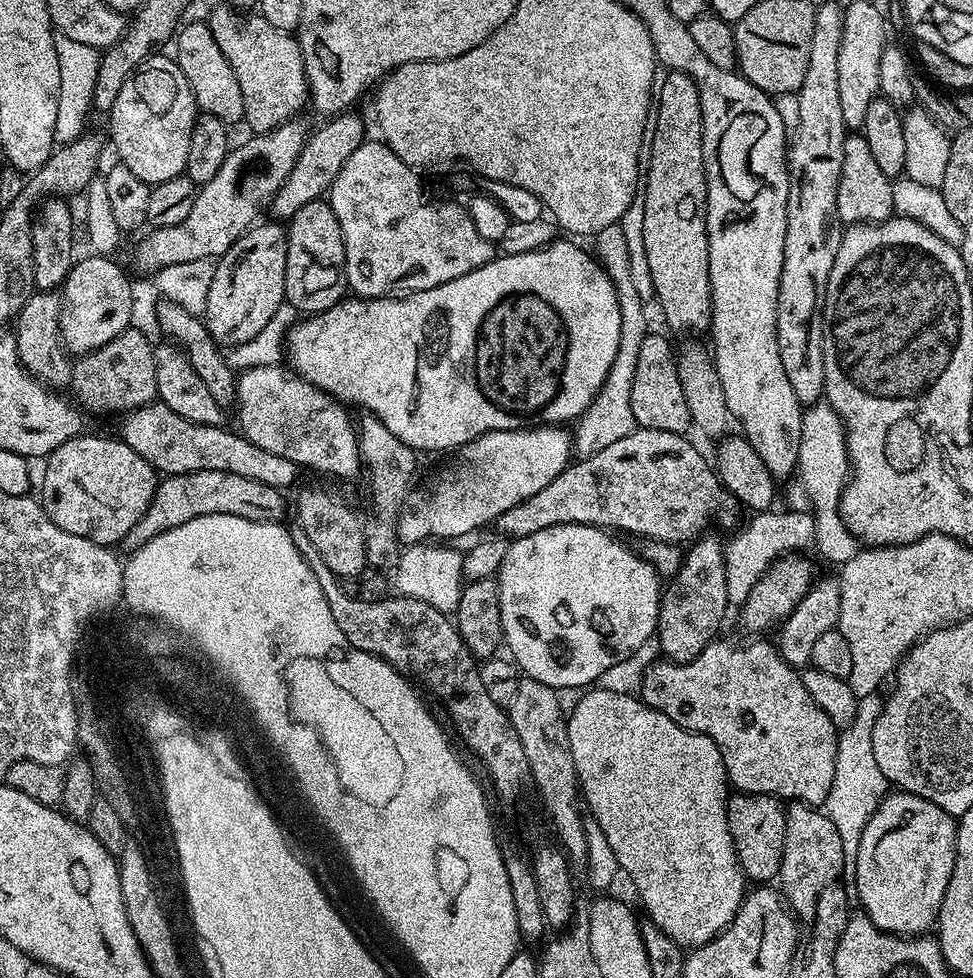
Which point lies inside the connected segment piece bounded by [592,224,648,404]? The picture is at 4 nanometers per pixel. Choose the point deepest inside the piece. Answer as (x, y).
(610, 249)

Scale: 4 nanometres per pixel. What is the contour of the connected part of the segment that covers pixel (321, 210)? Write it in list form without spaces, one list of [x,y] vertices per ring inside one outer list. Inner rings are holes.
[[[325,199],[308,202],[298,210],[288,221],[287,254],[286,254],[286,278],[284,279],[284,299],[297,310],[297,313],[315,315],[324,312],[334,305],[346,292],[344,279],[345,244],[342,242],[342,230],[335,217],[332,205]]]

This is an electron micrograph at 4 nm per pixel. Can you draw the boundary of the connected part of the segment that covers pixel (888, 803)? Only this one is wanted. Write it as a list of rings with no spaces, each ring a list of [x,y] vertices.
[[[899,790],[889,791],[884,800],[878,806],[878,810],[874,810],[874,814],[870,818],[870,822],[866,822],[866,830],[862,830],[862,838],[858,842],[858,858],[856,859],[856,879],[854,887],[856,887],[856,896],[860,899],[863,915],[868,916],[874,922],[874,926],[878,926],[884,932],[890,932],[893,936],[919,936],[929,931],[928,927],[935,925],[940,918],[940,907],[942,906],[942,898],[946,894],[946,886],[950,886],[950,878],[954,870],[954,862],[956,861],[956,825],[957,817],[951,816],[946,810],[942,810],[942,806],[934,806],[934,802],[930,802],[921,796],[915,796],[909,792]]]

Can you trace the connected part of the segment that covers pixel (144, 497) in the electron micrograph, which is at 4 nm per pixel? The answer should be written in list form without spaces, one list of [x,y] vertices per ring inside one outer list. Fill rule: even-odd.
[[[81,434],[71,440],[62,442],[46,457],[48,465],[44,468],[44,481],[39,481],[38,499],[44,506],[44,512],[54,522],[54,526],[62,526],[70,534],[78,534],[78,538],[86,538],[95,544],[116,546],[123,541],[131,530],[146,514],[150,502],[156,493],[158,473],[146,458],[142,458],[133,448],[126,446],[123,440],[108,436],[88,436]]]

